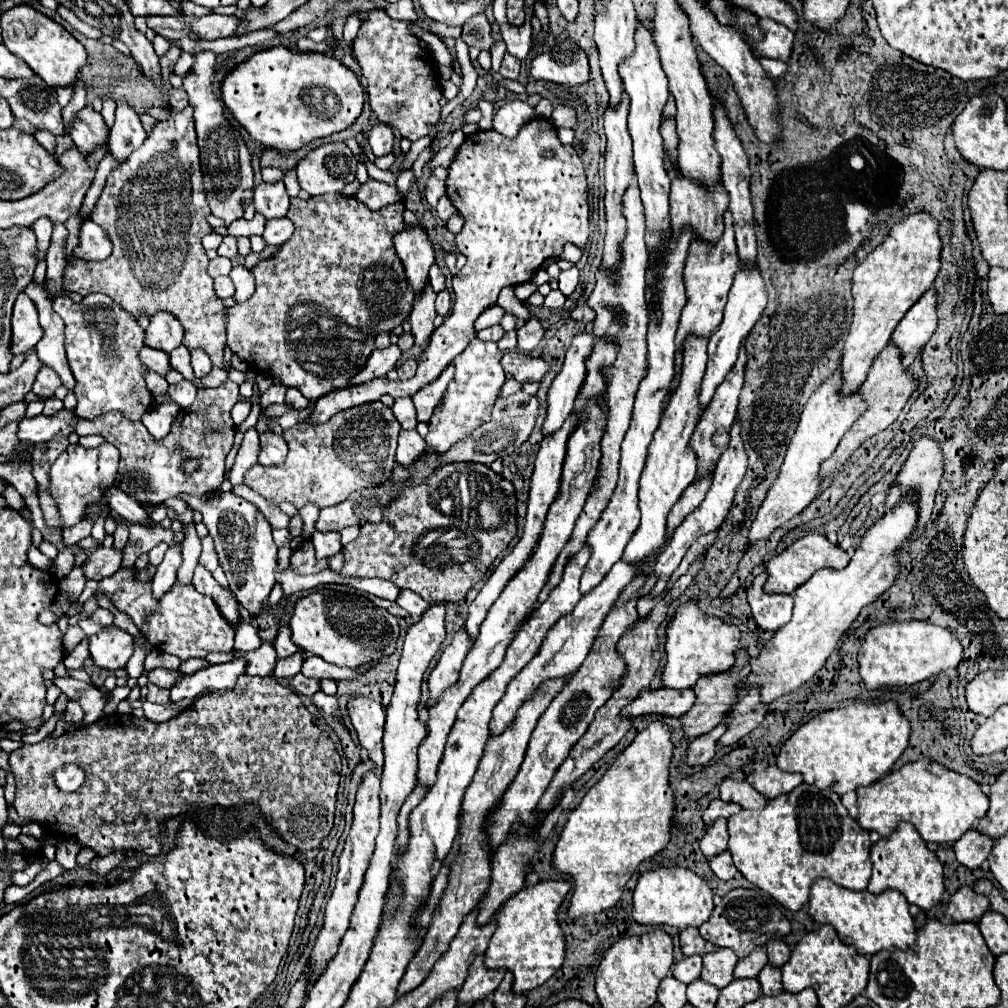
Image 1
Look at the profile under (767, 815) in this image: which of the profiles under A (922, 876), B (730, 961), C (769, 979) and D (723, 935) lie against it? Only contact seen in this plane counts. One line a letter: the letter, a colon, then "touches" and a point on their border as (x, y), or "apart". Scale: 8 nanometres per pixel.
A: touches (871, 866)
B: apart
C: apart
D: touches (770, 896)

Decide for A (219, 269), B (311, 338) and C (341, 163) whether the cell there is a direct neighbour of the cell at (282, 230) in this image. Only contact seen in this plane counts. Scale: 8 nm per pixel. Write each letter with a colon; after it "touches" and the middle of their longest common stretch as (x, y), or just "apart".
A: apart
B: touches (293, 230)
C: apart

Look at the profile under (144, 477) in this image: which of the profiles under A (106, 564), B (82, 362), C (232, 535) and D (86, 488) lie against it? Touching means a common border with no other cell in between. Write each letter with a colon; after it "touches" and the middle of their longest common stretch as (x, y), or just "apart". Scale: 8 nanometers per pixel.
A: apart
B: touches (110, 411)
C: touches (198, 495)
D: touches (119, 459)

